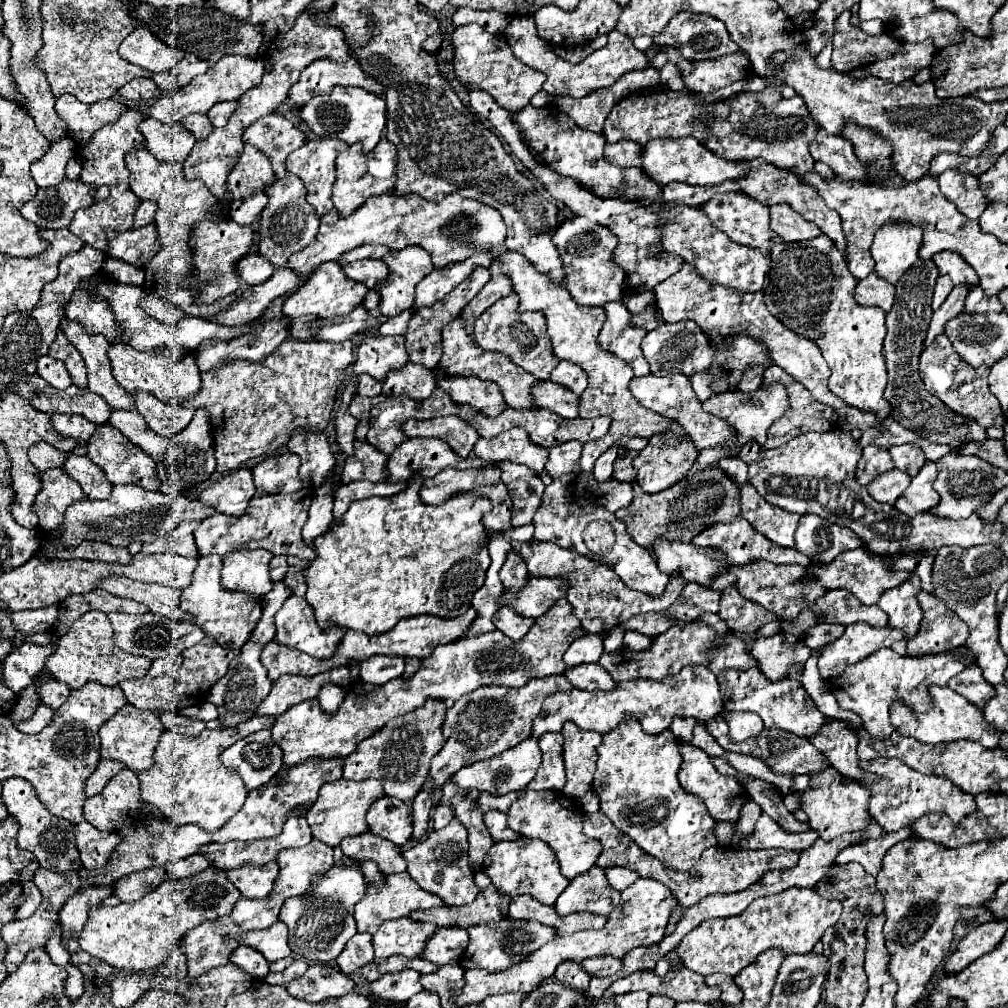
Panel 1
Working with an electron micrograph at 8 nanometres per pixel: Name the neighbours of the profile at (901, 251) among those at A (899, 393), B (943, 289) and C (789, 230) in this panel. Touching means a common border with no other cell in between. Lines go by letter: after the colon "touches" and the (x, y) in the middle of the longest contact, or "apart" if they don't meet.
A: touches (905, 270)
B: apart
C: apart

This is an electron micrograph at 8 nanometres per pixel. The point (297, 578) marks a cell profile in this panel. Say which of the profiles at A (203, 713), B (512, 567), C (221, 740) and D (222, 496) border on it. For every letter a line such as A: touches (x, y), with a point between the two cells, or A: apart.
A: apart
B: apart
C: apart
D: apart

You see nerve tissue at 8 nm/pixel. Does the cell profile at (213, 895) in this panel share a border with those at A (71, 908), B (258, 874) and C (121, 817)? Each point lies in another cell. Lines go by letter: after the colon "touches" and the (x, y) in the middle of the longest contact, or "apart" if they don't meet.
A: touches (85, 923)
B: touches (233, 884)
C: apart

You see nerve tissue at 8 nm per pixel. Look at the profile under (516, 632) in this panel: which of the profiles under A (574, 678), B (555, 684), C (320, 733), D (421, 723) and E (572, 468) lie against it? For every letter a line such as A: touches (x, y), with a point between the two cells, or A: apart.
A: apart
B: apart
C: touches (516, 639)
D: apart
E: apart

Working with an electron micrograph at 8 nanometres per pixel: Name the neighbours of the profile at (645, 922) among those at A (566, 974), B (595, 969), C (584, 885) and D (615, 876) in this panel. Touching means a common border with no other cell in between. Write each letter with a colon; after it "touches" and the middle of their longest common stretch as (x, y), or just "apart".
A: touches (564, 961)
B: touches (600, 955)
C: touches (616, 905)
D: touches (630, 885)

